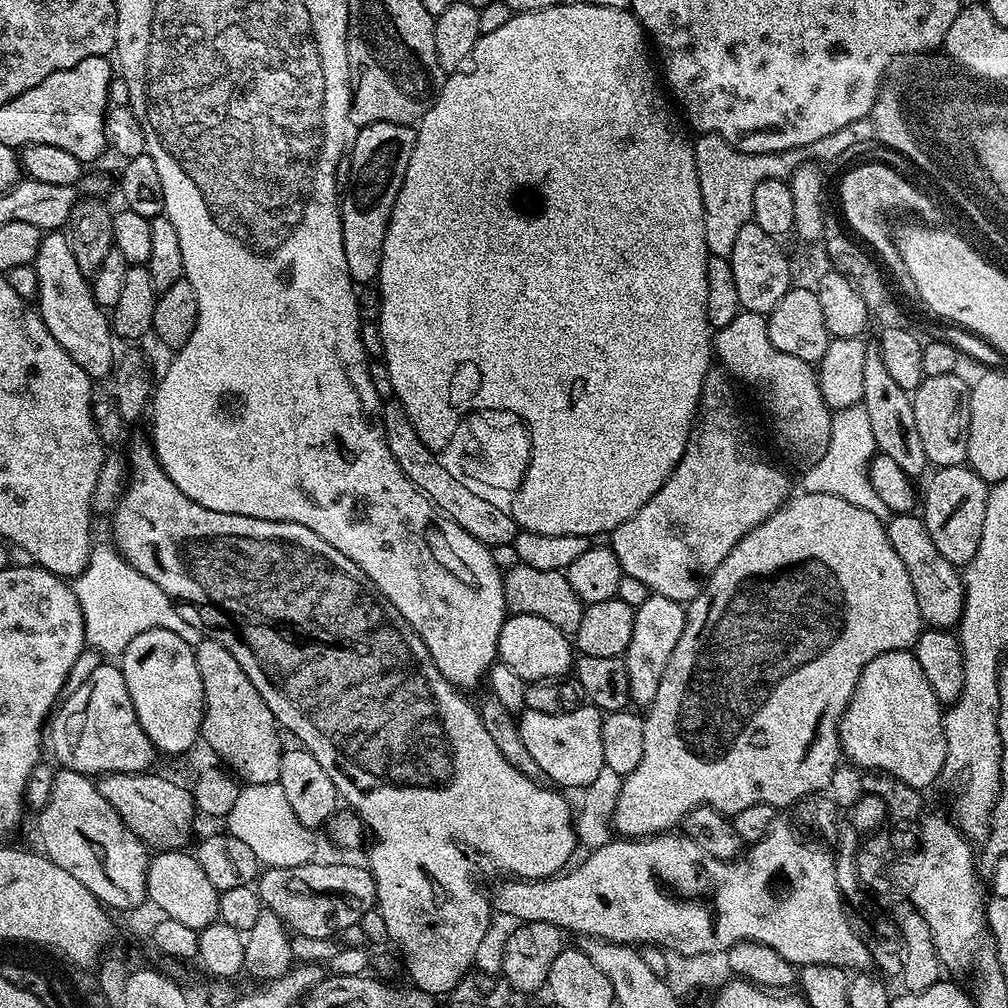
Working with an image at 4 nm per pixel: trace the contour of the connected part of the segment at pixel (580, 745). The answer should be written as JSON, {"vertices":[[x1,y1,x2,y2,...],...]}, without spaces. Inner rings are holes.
{"vertices":[[581,706,566,714,538,714,525,710,518,716,521,740,545,777,561,789,583,790,604,768,602,758,602,713,599,708]]}

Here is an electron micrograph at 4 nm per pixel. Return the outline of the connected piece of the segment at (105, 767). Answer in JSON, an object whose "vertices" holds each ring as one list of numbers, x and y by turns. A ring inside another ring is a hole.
{"vertices":[[102,662,74,694,63,699,51,719,49,734,54,754,59,760,57,763,84,775,143,772,152,766,151,762,156,758,155,748,138,722,137,712,126,687,125,676,117,665,110,662]]}

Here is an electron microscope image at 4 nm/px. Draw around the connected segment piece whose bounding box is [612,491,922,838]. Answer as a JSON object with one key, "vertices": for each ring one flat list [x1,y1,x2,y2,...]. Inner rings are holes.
{"vertices":[[801,491,799,495,785,500,777,512,745,534,734,550,722,558,720,565,704,581,700,592,687,605,682,638,678,638,678,646,674,646,674,654,670,654,670,662,666,662,666,670,662,670,658,694,654,694,652,703,643,713,642,762,638,762,637,768,621,782,621,794,612,818,615,831,621,837,643,838,663,834,675,829,684,815,695,808,707,806,731,818,738,814,738,810,746,810,746,806,772,804,783,810,805,796,823,793,830,786,831,775,842,760,840,715,846,710,862,670,878,654,911,649,920,636,922,621,918,598,902,558,898,558,898,554,894,554,894,546,890,546,885,521,862,506,851,505,833,494]]}

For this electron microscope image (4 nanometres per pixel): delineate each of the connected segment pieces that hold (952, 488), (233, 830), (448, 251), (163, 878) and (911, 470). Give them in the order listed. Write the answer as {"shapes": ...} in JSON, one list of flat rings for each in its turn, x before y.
{"shapes":[[[955,464,949,468,936,468,933,476,927,477,928,485,922,488,922,519,934,547,940,551,942,558,958,570,967,568,968,563,978,554,978,542,982,542,982,522,986,522,986,502,988,501,989,484,982,477,964,464]],[[279,782,274,784,244,784,234,802,234,810,226,817,227,835,239,838,254,850,254,858,260,860,264,868,289,868,290,866,302,866,313,859,316,852,316,840,313,829,308,828,302,822,298,822,298,814,294,814,290,801,286,798,286,790,282,790]],[[558,2,546,10,517,12,512,15,510,22,506,22,506,26,494,30,494,34,481,36,479,42,474,46,466,66,451,73,441,83,440,91,437,92,430,110,426,110,426,114,418,121,414,154,410,154,410,166,406,166,406,178,402,182,402,190,392,207,390,222,386,230,386,242,382,246,382,266,378,277,380,294,378,323,384,347,382,359,386,370,390,370,392,396,398,402,402,402,406,414,410,414,410,422,414,422,414,430,418,430,418,438,422,438,422,442,427,448,439,450,444,445,444,440,448,439,448,435,452,433,453,429,456,429,456,425,460,421,458,408,465,410,469,406,486,408,490,404,490,388,484,388,484,394,478,390,476,398,474,398,474,394,472,396,450,396,450,392,444,390,444,384,448,386,448,380,452,378,454,366,462,366,462,362,464,362,464,366,468,366,470,362,476,364,476,360,482,362,486,358,494,364,500,362,508,368,512,366,516,370,516,374,522,376,518,388,522,388,520,390,522,396,528,396,522,400,528,400,524,404,526,404,526,414,529,419,528,429,534,442,534,450,530,456,530,466,526,470,522,486,513,495,510,511,516,520,517,529,534,534,578,534,595,538,599,532,612,533,622,522,626,522,631,516,638,514,638,510,642,510,642,506,646,506,646,502,650,502,650,498,654,498,654,494,658,494,658,490,666,482,666,478,670,478,674,466,678,466,678,462,682,458,682,450,686,450,686,442,690,438,692,423,696,421,696,408,700,404,704,379,708,377,714,364,714,348,710,343,710,329,706,318,706,266,710,253,706,246,703,196,702,190,699,188,698,170,695,168,694,140,691,135,688,137,684,133,683,126,676,121,676,112,668,105,669,97,662,87,662,80,658,75,654,56,648,53,648,48,650,49,649,37,646,35,644,27,638,22,636,15,628,8,590,6,586,2,580,2,580,4]],[[188,850,175,852,157,851,148,861,148,900,156,903,156,908,167,919,182,922,197,930,219,921,217,892,206,878,202,866,198,866,195,855]],[[865,343,866,362,862,377,862,405,870,418,870,427,874,430,874,442,879,455,891,458,898,470,902,470,909,478,923,477,924,468,929,467,926,450,922,450,922,438,918,438,918,426,914,422,914,406,912,397,886,370,882,363,879,343]]]}

